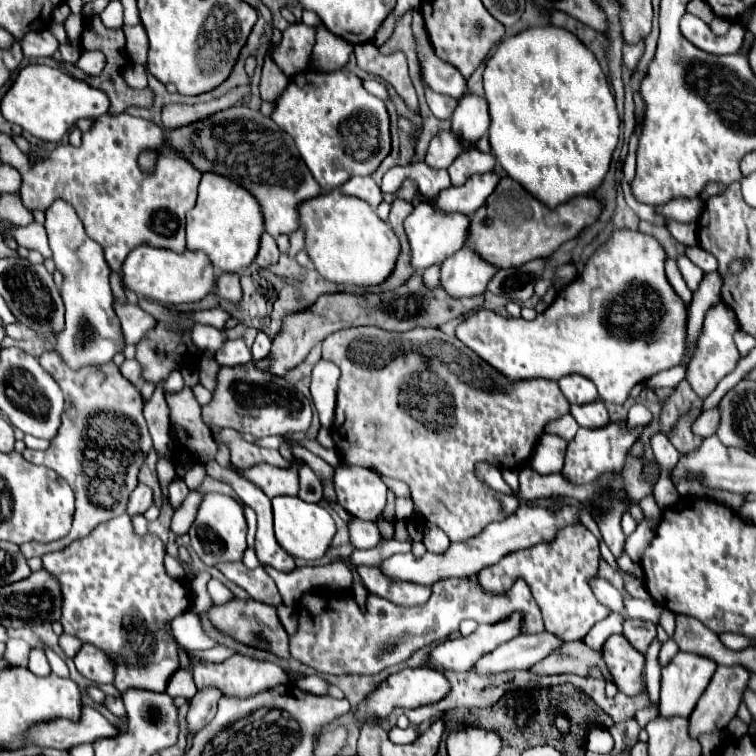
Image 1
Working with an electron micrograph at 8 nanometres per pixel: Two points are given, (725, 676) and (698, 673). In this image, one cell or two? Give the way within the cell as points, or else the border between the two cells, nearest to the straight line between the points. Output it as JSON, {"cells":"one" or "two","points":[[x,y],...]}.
{"cells":"two","points":[[689,719],[690,715],[694,712],[698,699],[700,699],[706,687],[710,684],[716,672],[717,664]]}

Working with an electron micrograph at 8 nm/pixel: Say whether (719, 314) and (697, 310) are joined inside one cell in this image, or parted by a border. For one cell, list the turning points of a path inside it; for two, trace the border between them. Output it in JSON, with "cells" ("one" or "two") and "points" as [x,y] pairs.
{"cells":"two","points":[[691,352],[693,351],[694,343],[696,342],[698,335],[700,334],[706,311],[708,311],[710,307],[713,307],[715,304],[721,302]]}

